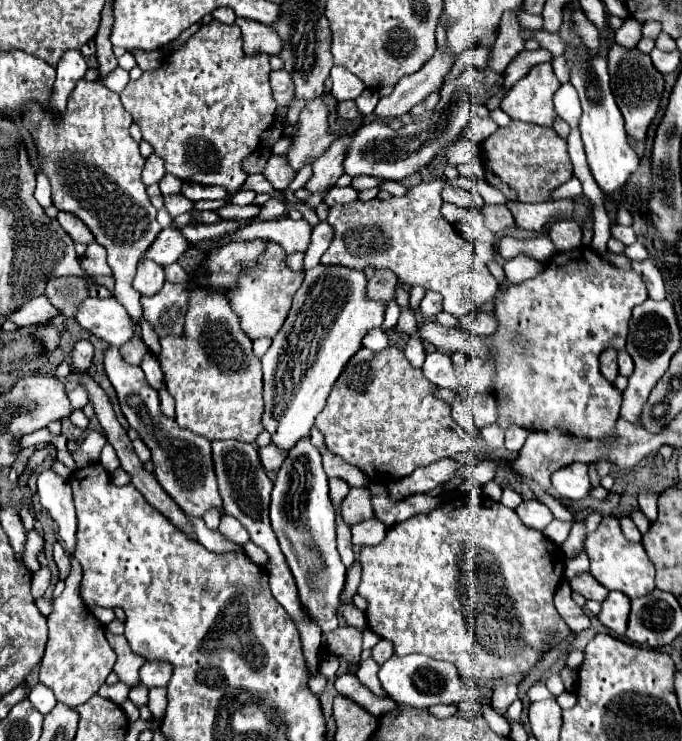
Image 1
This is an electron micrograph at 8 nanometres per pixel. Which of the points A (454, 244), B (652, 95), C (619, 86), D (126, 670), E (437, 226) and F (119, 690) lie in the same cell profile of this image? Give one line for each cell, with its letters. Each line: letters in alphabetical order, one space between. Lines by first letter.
A E
B C
D
F

